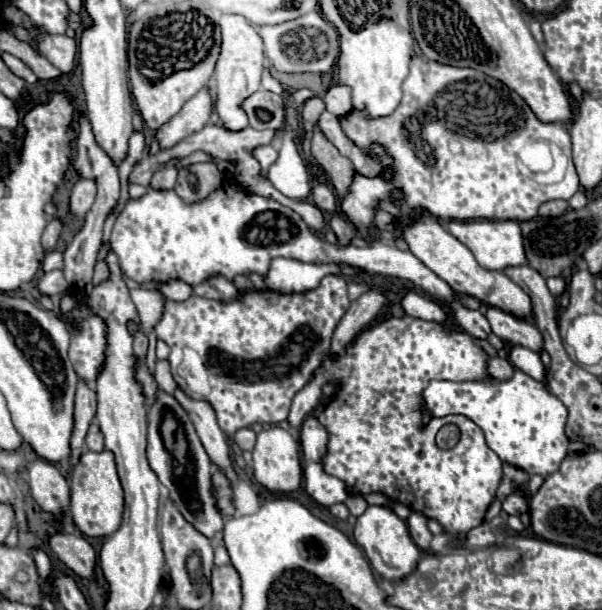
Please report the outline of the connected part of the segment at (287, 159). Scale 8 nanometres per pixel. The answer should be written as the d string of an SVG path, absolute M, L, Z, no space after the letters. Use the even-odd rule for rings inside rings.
M287 95L287 123L279 131L279 159L269 167L267 179L273 183L277 191L281 191L289 199L303 201L307 199L311 187L309 187L309 173L307 167L297 151L297 145L293 143L293 137L299 127L297 111L291 109L291 95Z

